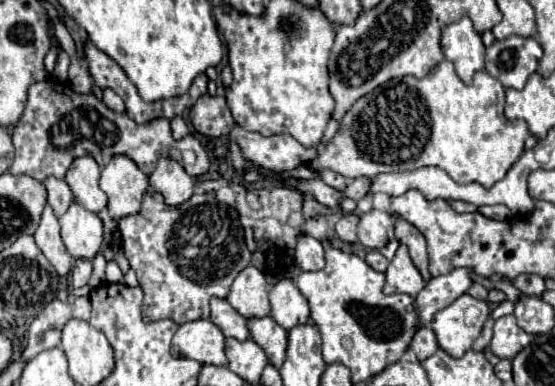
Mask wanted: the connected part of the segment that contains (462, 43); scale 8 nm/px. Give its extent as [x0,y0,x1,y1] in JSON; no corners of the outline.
[441,16,485,84]

